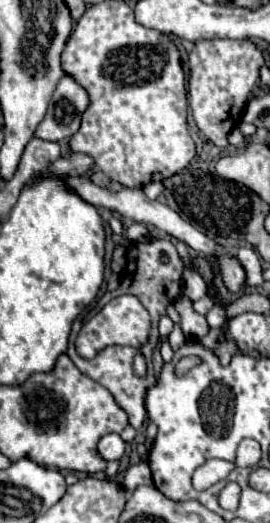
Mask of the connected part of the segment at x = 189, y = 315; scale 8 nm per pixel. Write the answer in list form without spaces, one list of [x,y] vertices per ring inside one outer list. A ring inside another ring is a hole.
[[[181,295],[181,297],[177,299],[175,309],[177,309],[177,311],[179,311],[179,315],[181,315],[181,329],[183,329],[185,337],[201,339],[201,337],[205,337],[205,335],[207,335],[209,325],[207,325],[207,321],[205,321],[205,317],[193,311],[191,301],[189,301],[185,295]]]

